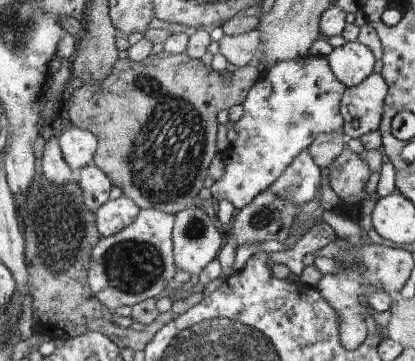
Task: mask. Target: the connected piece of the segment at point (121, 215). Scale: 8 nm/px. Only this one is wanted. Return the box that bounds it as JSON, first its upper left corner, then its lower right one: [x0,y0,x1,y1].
[95,195,139,237]

